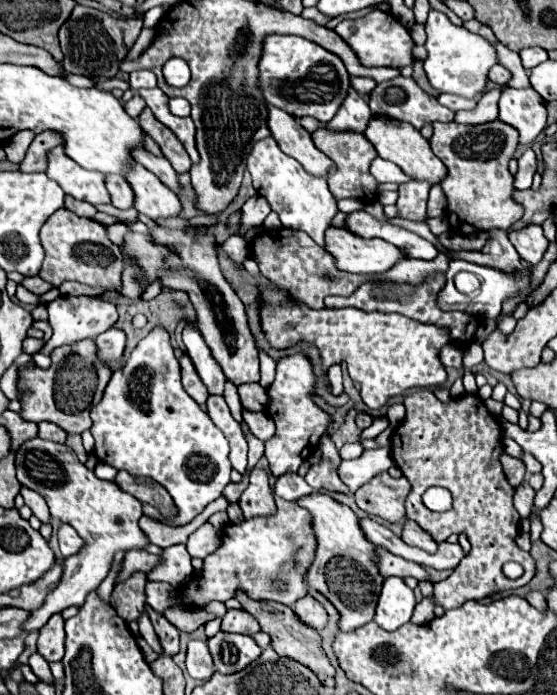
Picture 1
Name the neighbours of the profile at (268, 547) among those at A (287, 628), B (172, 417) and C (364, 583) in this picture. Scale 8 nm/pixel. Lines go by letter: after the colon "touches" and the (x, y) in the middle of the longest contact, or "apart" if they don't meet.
A: touches (261, 600)
B: apart
C: touches (314, 540)

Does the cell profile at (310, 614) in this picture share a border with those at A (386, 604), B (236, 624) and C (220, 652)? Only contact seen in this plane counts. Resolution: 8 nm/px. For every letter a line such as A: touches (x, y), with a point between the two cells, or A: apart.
A: apart
B: apart
C: apart

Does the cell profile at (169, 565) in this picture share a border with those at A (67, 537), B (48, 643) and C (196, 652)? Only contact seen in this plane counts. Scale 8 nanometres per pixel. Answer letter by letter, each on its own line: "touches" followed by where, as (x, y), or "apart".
A: apart
B: apart
C: apart

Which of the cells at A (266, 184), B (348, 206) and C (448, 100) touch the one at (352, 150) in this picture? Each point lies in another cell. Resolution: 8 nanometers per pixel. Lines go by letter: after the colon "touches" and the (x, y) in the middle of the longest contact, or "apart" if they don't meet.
A: touches (330, 191)
B: touches (352, 197)
C: apart

